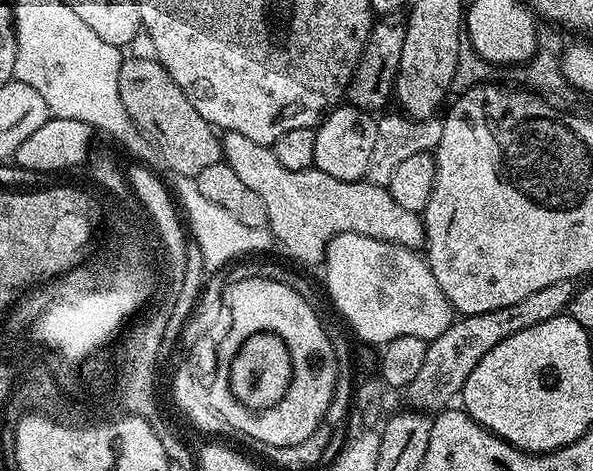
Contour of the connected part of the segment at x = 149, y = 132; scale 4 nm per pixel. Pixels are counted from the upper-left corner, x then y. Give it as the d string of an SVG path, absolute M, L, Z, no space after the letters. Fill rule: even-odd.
M125 55L118 70L118 94L129 118L144 131L153 146L159 163L177 176L196 177L206 166L221 163L224 145L217 129L212 127L186 98L186 94L170 78L160 61L148 56ZM149 56L149 57L148 57Z

